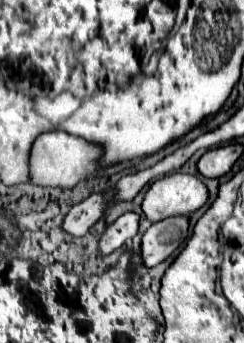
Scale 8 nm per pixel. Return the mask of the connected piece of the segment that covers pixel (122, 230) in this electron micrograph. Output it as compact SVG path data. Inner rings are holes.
M128 212L128 214L122 214L116 222L108 224L106 230L104 230L104 234L98 240L98 252L100 252L100 256L104 258L104 256L112 254L126 240L130 240L138 232L138 220L140 220L138 214Z

